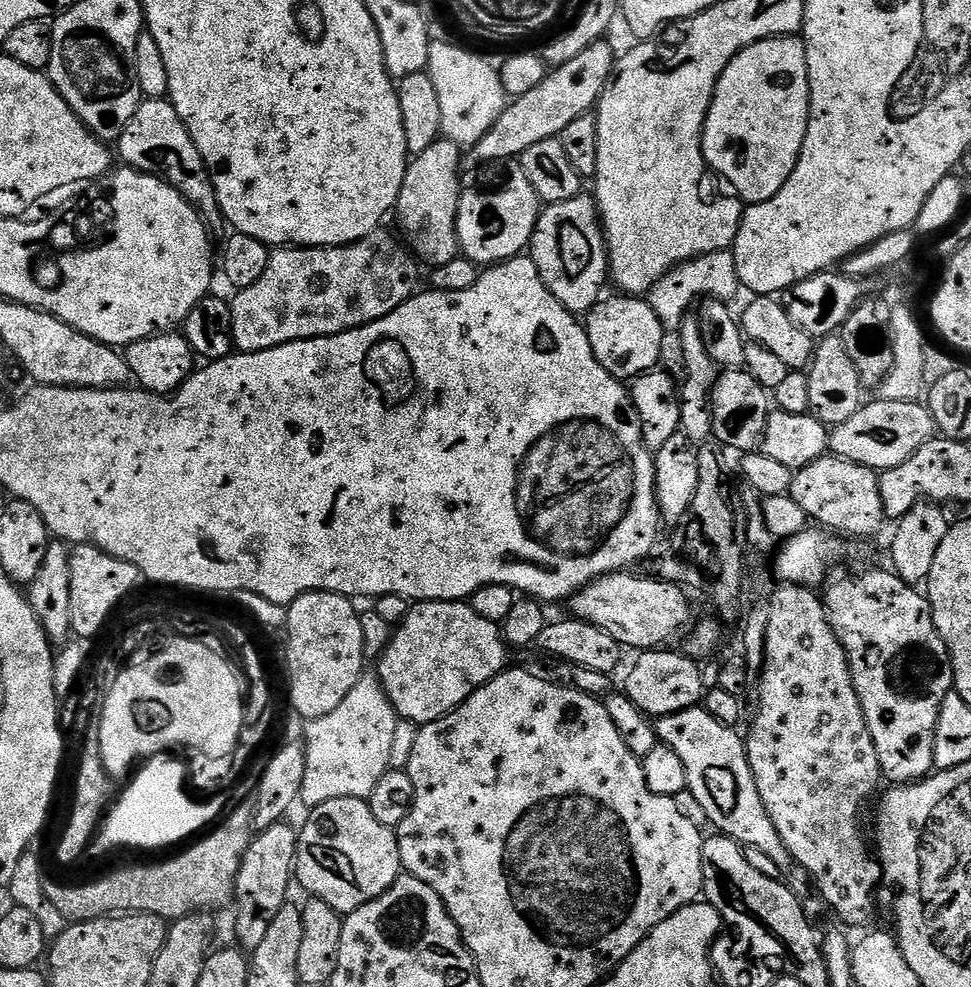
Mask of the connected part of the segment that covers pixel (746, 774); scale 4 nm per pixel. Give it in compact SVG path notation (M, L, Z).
M702 706L659 717L655 726L659 743L665 748L672 748L674 754L682 758L688 779L687 791L692 792L702 810L706 810L709 825L741 846L762 850L762 854L772 858L781 873L786 874L788 889L796 896L807 897L810 877L805 868L794 866L790 850L786 850L774 822L770 822L770 814L766 814L762 794L758 792L748 761L745 737L741 733L739 736L736 728L728 728L718 722L718 718L714 718Z

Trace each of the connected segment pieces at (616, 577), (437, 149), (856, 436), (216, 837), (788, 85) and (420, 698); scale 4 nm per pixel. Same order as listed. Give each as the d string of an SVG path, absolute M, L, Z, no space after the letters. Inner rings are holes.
M614 572L578 590L570 601L571 615L606 630L625 649L656 650L671 645L668 643L693 623L692 608L684 597L685 589L641 574L628 575L632 574Z
M441 138L434 142L434 146L430 146L430 150L422 150L422 154L411 157L406 178L402 178L402 190L396 199L394 217L396 216L404 231L403 239L407 247L414 253L417 261L429 269L454 262L462 252L456 229L458 202L462 191L460 172L462 173L460 145L453 140Z
M879 398L874 402L861 404L858 414L835 425L828 434L828 447L831 455L858 462L858 466L875 468L877 473L902 466L922 445L930 442L937 435L938 429L927 403L907 400L890 402Z
M251 803L238 805L232 813L227 813L228 821L221 828L213 827L200 838L205 840L197 839L193 848L186 849L173 860L164 860L161 864L144 864L141 868L120 868L81 888L49 883L48 900L54 902L54 906L58 906L58 910L62 910L70 922L138 912L149 912L166 922L173 922L193 913L210 910L206 908L220 908L227 900L229 903L233 899L240 860L252 843L252 810Z
M798 36L763 39L742 49L719 76L703 126L705 165L720 174L745 205L769 201L786 184L801 156L809 126L809 70L805 44Z
M431 600L419 601L408 611L407 617L392 635L391 642L379 657L377 676L384 691L391 698L397 715L418 726L436 721L452 712L498 673L505 671L507 641L497 624L481 615L474 614L473 608L465 601Z

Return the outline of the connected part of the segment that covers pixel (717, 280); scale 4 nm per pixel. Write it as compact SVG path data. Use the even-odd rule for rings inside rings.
M731 251L711 252L705 256L696 256L684 264L671 268L662 279L646 294L648 305L658 314L665 330L679 329L685 316L689 315L692 303L695 305L701 298L712 297L725 302L732 302L742 292L738 278L738 266Z

